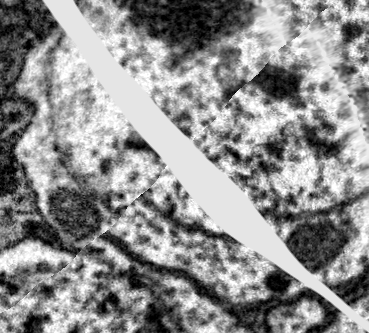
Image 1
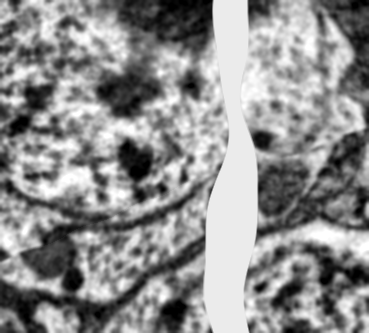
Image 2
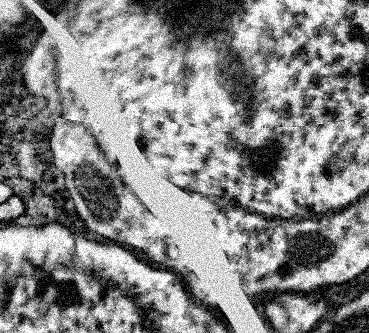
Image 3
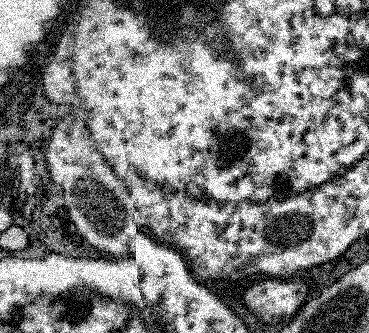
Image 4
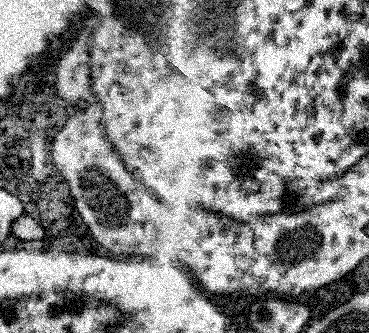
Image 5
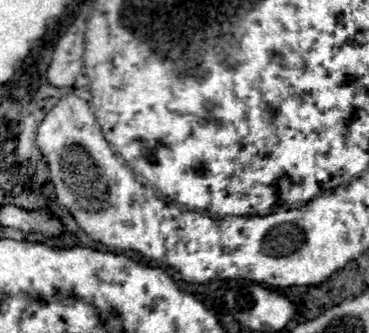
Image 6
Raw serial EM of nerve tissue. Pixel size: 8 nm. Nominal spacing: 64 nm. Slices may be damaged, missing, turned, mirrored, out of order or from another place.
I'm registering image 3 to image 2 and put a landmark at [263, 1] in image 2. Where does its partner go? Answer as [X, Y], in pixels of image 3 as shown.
[148, 0]

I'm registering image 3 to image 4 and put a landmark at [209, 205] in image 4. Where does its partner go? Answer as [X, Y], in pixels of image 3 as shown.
[242, 209]

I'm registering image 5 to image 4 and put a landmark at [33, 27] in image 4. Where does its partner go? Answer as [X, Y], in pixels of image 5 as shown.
[49, 16]

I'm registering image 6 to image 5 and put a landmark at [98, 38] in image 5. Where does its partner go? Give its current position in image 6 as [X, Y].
[89, 23]

